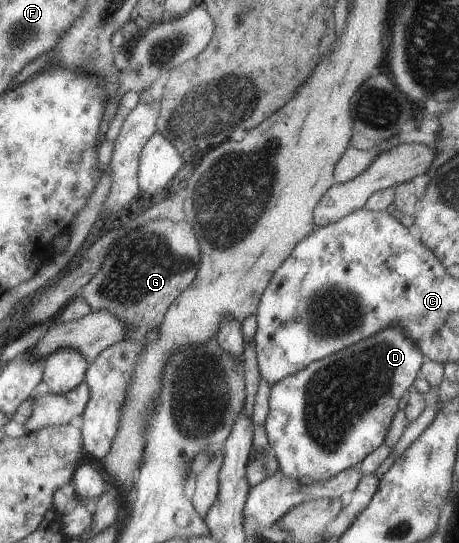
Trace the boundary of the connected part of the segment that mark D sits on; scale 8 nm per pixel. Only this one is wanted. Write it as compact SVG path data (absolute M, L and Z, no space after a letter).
M396 325L383 328L375 335L344 347L273 384L269 413L263 425L279 469L291 479L312 478L312 482L320 482L340 471L357 467L370 452L384 445L387 430L399 409L398 400L410 390L425 361L426 356L413 343L411 336Z

